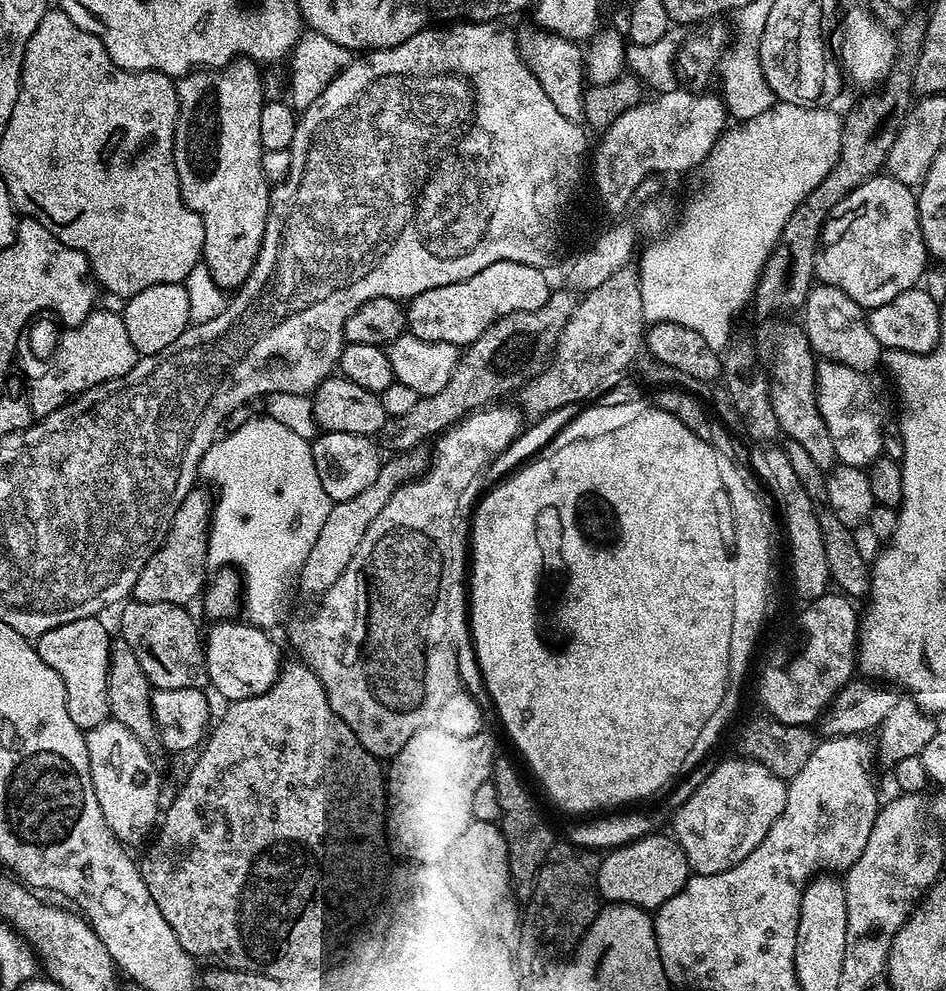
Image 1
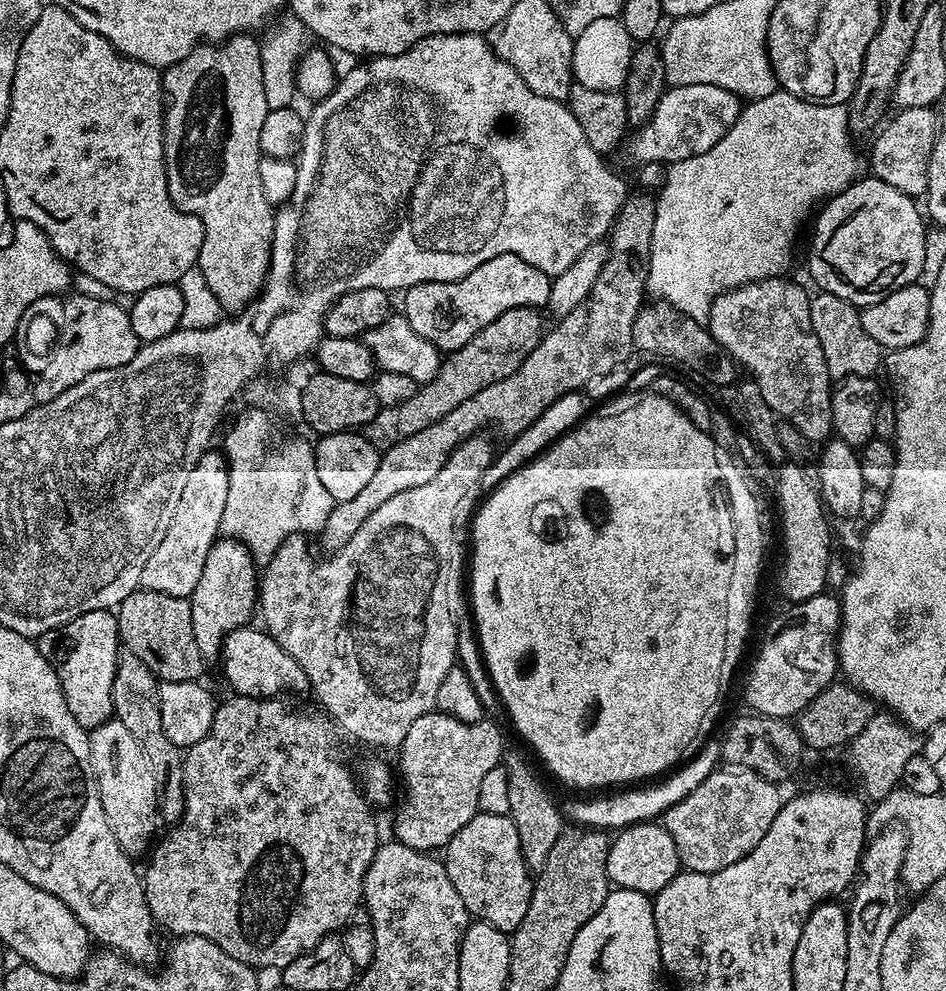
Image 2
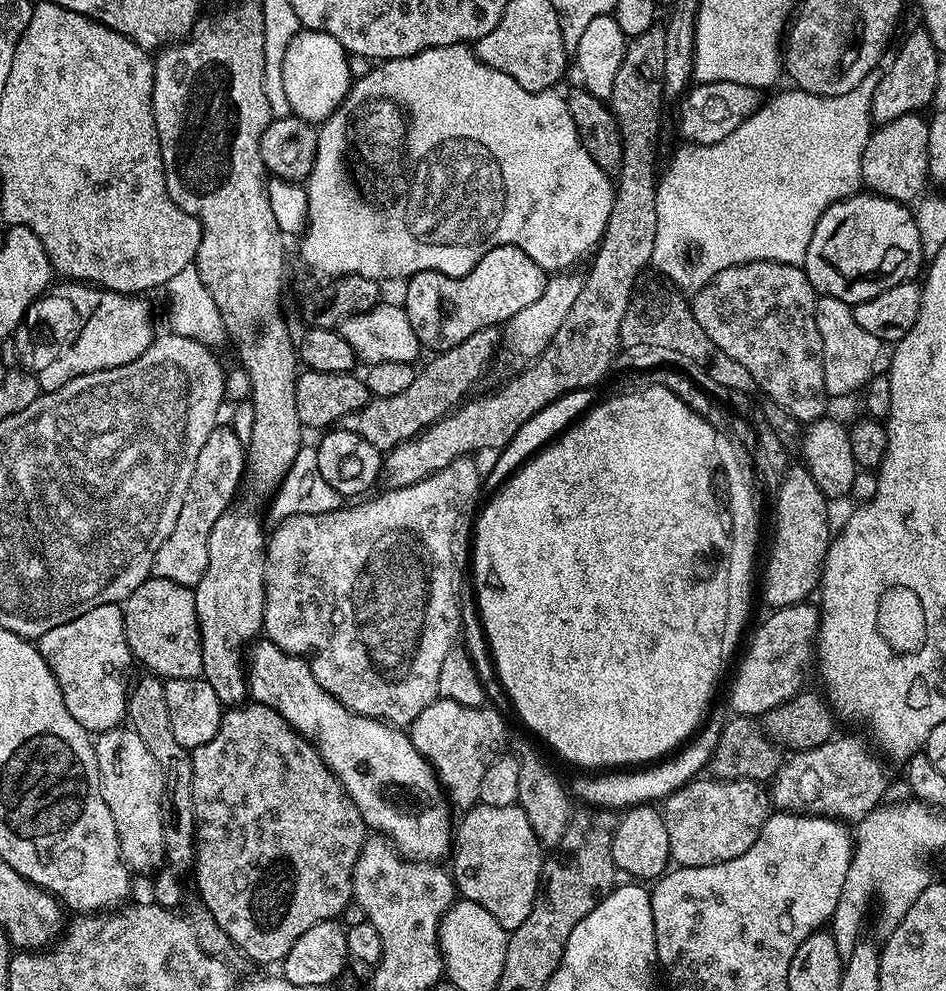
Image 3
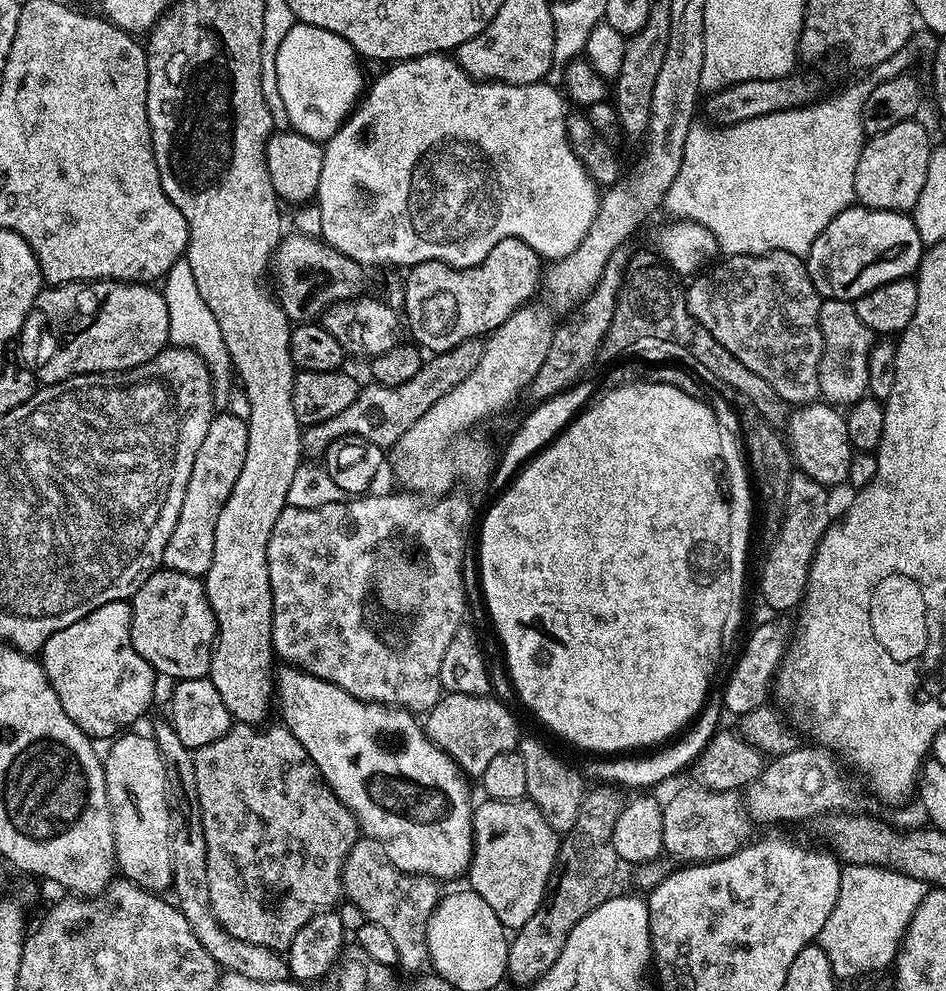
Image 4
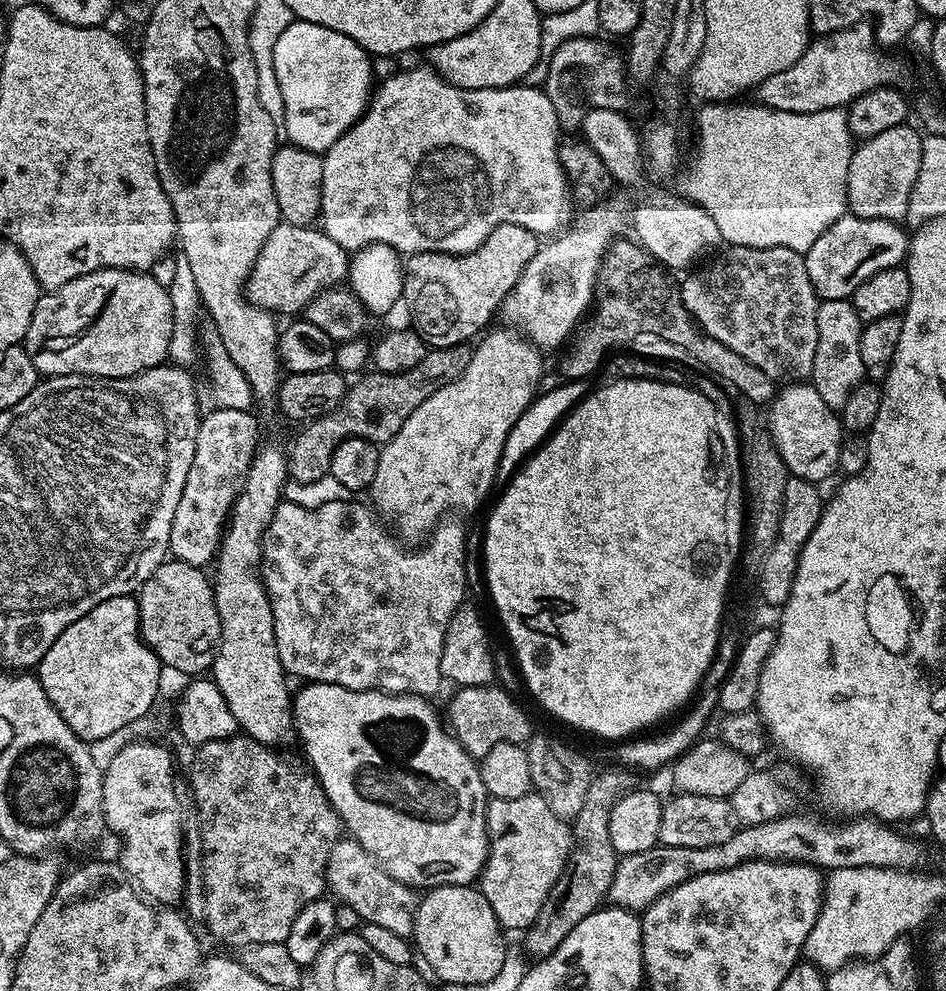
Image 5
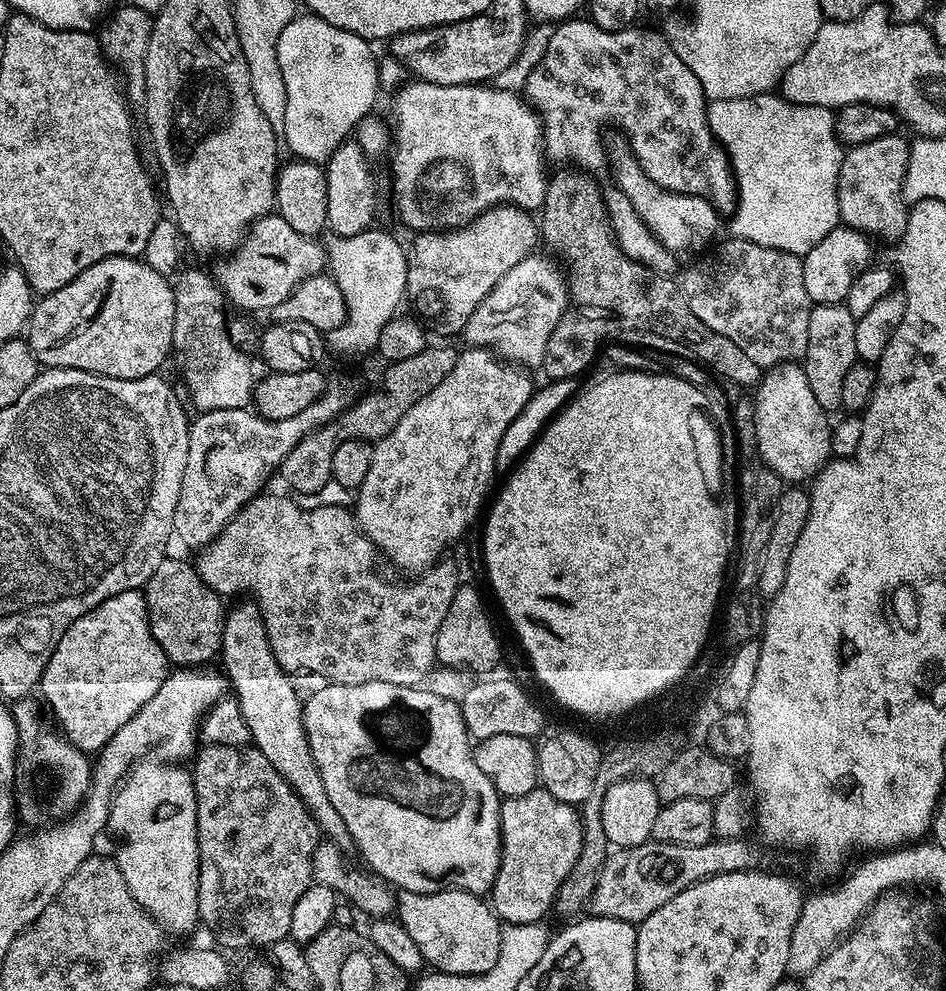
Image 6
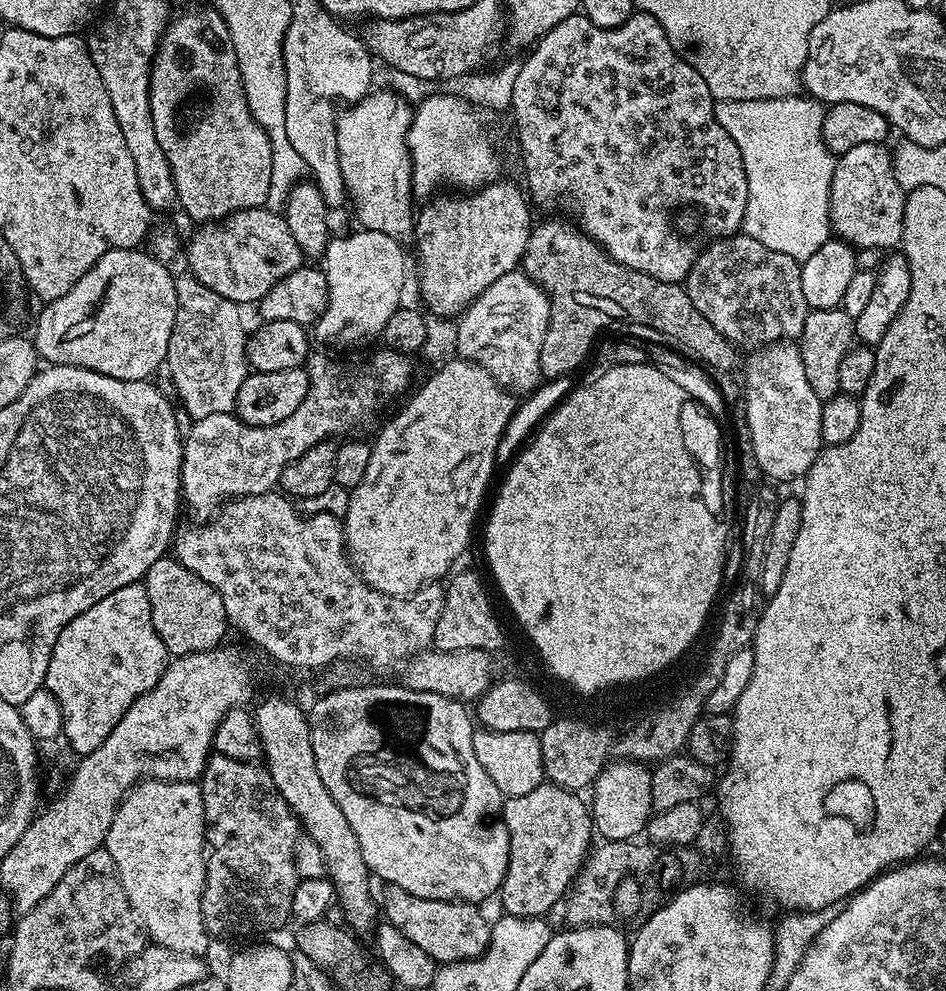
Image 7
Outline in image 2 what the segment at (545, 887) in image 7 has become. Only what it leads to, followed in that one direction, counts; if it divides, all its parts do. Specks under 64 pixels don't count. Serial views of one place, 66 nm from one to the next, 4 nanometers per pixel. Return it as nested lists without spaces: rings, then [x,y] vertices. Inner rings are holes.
[[[477,811],[476,816],[450,838],[442,859],[446,874],[450,874],[450,882],[454,882],[454,890],[458,890],[458,898],[462,898],[469,917],[484,920],[505,934],[515,932],[522,918],[526,918],[534,876],[524,861],[518,826],[514,826],[511,815]]]

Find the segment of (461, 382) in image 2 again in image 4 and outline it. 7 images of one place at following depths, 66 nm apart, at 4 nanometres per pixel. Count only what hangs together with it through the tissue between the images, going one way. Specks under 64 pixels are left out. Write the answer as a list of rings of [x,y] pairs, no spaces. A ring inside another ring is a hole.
[[[477,338],[467,340],[445,352],[437,352],[431,358],[425,359],[423,366],[410,378],[410,382],[402,382],[402,386],[382,386],[375,382],[365,383],[360,393],[346,406],[346,410],[334,414],[334,418],[326,418],[326,422],[309,424],[302,432],[302,450],[308,458],[323,457],[324,452],[334,442],[343,436],[357,436],[374,442],[379,448],[388,450],[393,444],[442,398],[442,394],[450,394],[462,378],[470,375],[470,370],[478,366],[478,358],[482,358],[484,340]]]

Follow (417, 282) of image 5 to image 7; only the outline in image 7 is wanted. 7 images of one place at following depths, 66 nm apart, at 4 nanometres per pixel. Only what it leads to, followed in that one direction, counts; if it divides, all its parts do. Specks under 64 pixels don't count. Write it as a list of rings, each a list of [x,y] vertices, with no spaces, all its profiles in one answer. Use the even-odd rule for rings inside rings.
[[[504,179],[483,185],[479,190],[473,191],[476,192],[473,196],[429,199],[425,203],[429,204],[421,212],[419,209],[415,213],[414,241],[416,240],[416,256],[420,259],[420,296],[424,299],[423,307],[433,317],[459,317],[460,313],[482,294],[482,290],[490,286],[490,282],[498,282],[502,274],[510,274],[520,268],[520,259],[524,256],[526,242],[534,227],[531,212],[533,209],[525,189]]]

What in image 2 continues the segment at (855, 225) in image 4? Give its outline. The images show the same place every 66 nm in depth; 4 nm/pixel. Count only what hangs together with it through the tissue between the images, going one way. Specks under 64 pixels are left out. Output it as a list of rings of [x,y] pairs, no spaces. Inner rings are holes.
[[[875,178],[857,179],[844,192],[838,192],[819,209],[812,245],[808,248],[808,272],[819,291],[829,292],[857,306],[882,302],[886,294],[907,284],[915,284],[926,258],[926,220],[915,199],[894,186]]]

